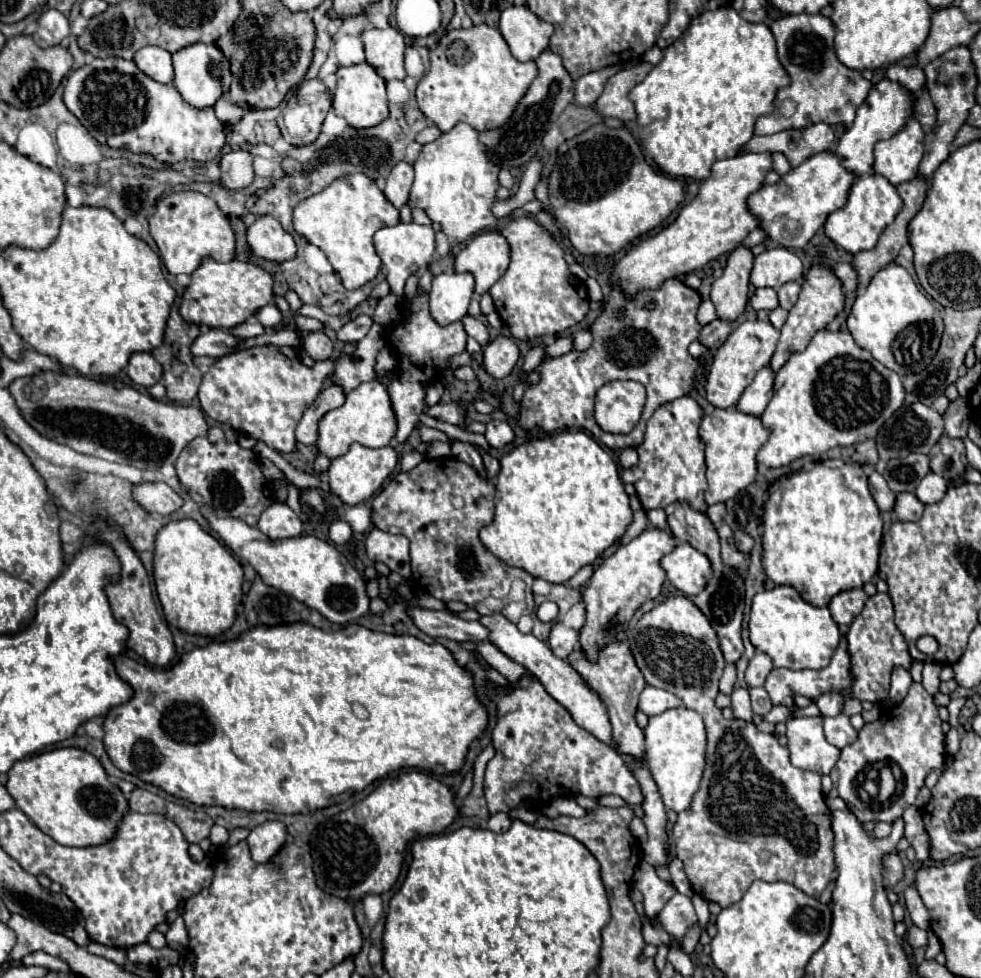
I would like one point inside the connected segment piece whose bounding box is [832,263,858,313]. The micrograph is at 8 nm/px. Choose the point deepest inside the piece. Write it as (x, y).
(845, 272)

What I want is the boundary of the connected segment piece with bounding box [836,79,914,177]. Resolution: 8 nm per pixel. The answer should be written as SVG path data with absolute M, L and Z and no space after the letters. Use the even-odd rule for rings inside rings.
M888 79L878 81L870 89L868 99L860 105L860 109L856 113L854 125L850 127L848 133L844 133L840 137L838 147L836 147L836 155L842 157L842 167L848 173L852 173L856 177L866 175L866 173L872 173L872 165L874 165L874 145L876 145L876 141L886 139L886 137L892 137L894 133L898 133L904 127L906 119L912 117L912 101L914 101L914 95L910 95L898 83L888 81Z

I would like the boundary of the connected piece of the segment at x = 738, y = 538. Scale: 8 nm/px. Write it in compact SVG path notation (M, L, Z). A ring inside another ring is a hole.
M736 531L736 533L734 533L734 541L736 541L738 551L742 551L742 553L750 553L750 551L752 551L754 539L752 539L748 533L744 533L744 531Z

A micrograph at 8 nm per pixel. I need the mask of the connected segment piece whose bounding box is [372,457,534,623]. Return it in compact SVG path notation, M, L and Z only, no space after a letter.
M424 459L410 471L400 471L390 479L386 491L382 489L372 501L372 523L386 533L400 533L410 539L412 579L424 591L442 601L462 601L480 615L492 611L484 605L486 597L504 599L510 593L512 581L522 579L526 583L526 599L522 603L510 603L500 613L512 623L518 623L522 615L534 611L532 581L534 577L518 567L508 567L494 557L480 541L478 531L494 517L494 483L454 459Z

